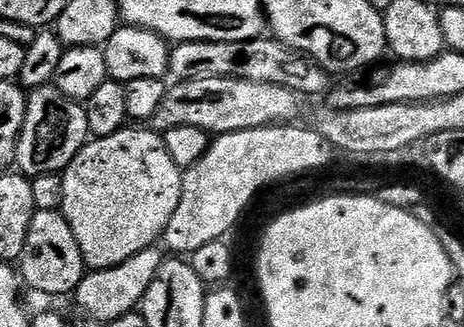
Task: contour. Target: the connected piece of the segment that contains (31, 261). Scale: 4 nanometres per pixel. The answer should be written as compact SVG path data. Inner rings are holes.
M37 209L28 219L28 231L24 234L24 247L18 259L18 274L32 290L41 290L44 294L62 294L71 291L86 273L86 263L78 244L74 240L74 232L70 232L70 224L59 209Z

